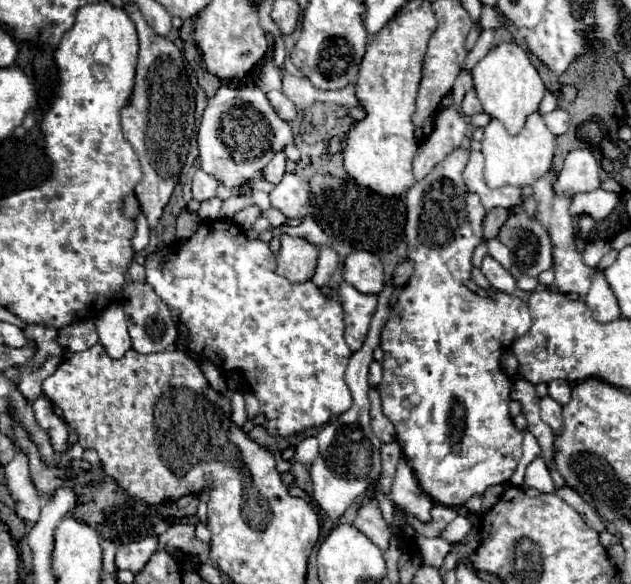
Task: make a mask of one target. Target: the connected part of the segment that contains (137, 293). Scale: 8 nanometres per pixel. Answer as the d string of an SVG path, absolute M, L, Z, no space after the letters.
M130 282L124 286L122 290L122 300L124 304L124 314L128 320L128 332L132 338L132 348L140 354L150 354L150 352L160 352L160 350L168 350L176 344L178 338L178 330L176 324L168 312L168 306L156 296L154 288L150 284L138 284L138 282Z

